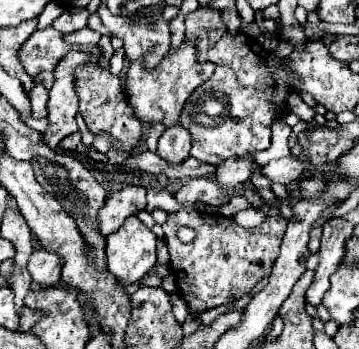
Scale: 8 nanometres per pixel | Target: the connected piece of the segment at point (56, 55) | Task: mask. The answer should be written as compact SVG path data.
M46 27L44 31L34 31L34 35L24 43L20 49L20 59L26 73L50 89L54 81L54 67L70 49L80 49L80 45L68 45L62 39L62 33Z

